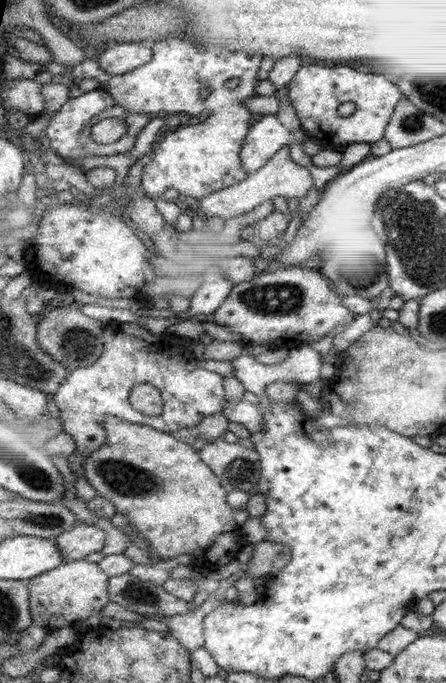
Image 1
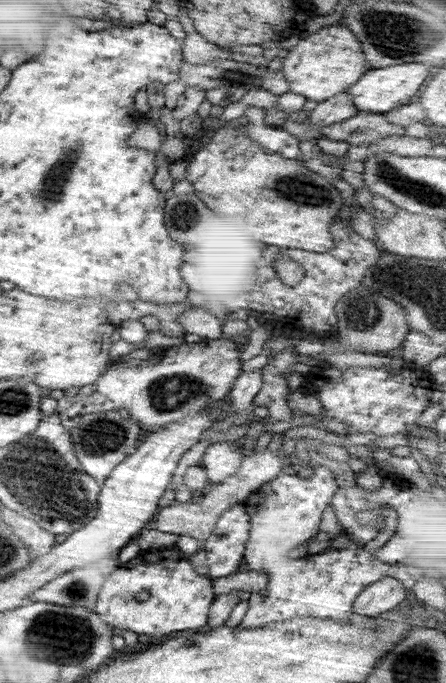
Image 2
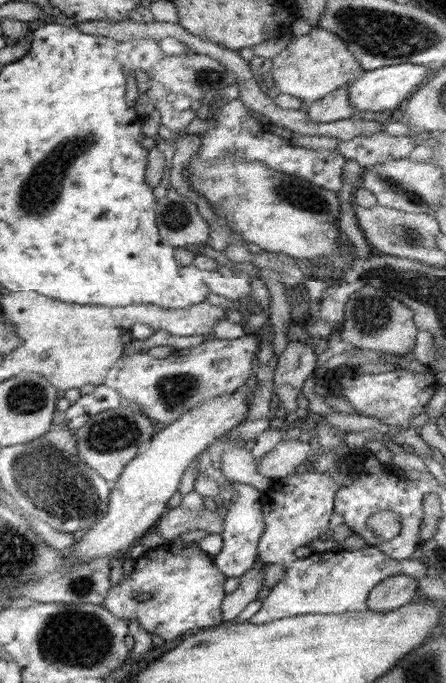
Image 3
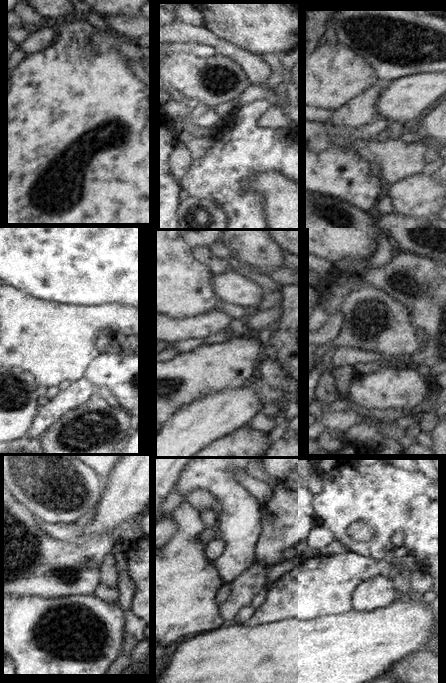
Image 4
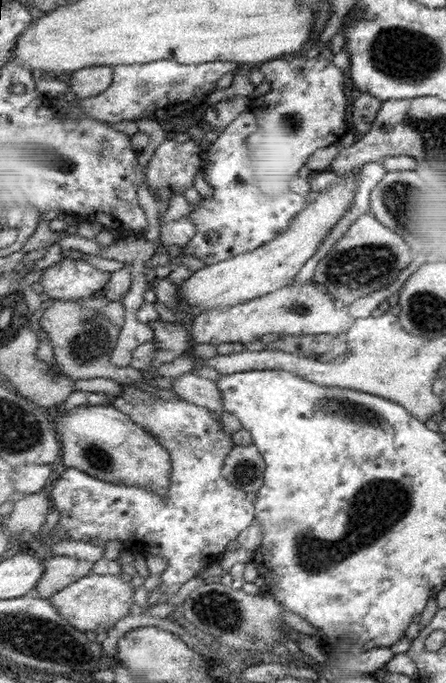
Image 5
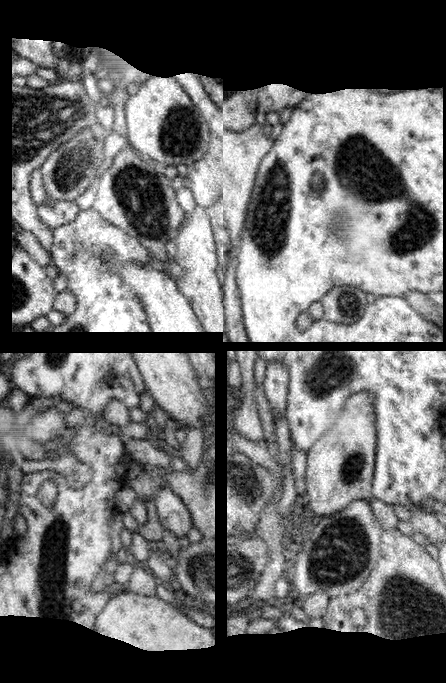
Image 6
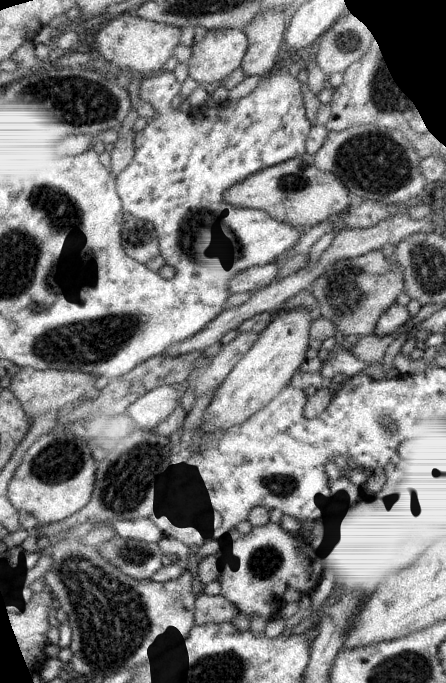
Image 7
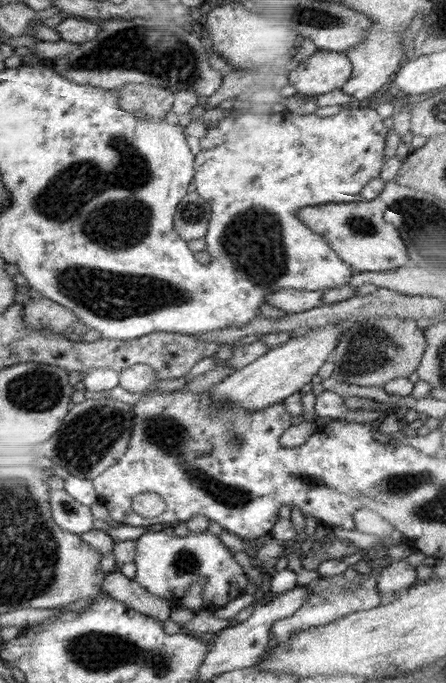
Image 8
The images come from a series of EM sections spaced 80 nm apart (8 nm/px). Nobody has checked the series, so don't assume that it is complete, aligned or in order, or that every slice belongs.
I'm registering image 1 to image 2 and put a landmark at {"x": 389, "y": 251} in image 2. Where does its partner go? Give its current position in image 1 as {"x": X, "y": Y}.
{"x": 42, "y": 397}

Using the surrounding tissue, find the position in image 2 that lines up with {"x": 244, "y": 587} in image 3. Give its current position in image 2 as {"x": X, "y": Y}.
{"x": 233, "y": 588}

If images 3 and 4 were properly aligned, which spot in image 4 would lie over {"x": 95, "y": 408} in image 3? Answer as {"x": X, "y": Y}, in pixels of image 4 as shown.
{"x": 73, "y": 406}

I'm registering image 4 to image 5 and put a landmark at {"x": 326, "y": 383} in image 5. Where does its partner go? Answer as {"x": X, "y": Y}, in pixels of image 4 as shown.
{"x": 105, "y": 308}

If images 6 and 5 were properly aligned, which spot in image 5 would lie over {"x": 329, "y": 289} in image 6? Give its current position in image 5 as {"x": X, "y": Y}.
{"x": 264, "y": 457}

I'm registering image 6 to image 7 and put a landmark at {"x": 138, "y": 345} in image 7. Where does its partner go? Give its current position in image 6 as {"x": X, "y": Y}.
{"x": 247, "y": 264}

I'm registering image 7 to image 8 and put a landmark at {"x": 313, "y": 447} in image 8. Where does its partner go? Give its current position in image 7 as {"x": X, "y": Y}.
{"x": 338, "y": 405}

